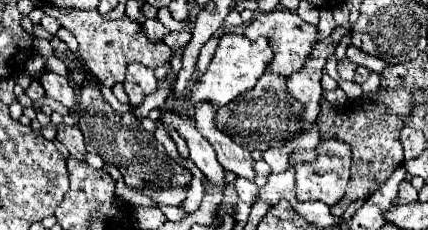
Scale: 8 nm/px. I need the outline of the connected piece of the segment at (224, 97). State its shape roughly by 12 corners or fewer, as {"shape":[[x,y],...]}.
{"shape":[[224,34],[192,104],[226,106],[254,88],[272,52],[266,38]]}

